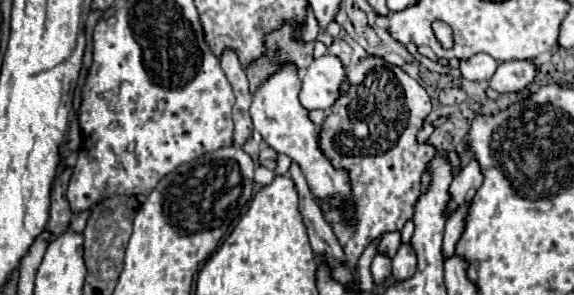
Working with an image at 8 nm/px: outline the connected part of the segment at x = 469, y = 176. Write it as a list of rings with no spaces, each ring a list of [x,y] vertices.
[[[472,158],[464,168],[462,172],[454,178],[454,182],[450,184],[450,196],[452,196],[452,202],[448,206],[448,210],[452,212],[454,208],[458,208],[460,204],[464,204],[466,200],[470,200],[476,190],[480,188],[480,184],[484,182],[484,174],[480,172],[480,164],[476,164],[476,158]]]

